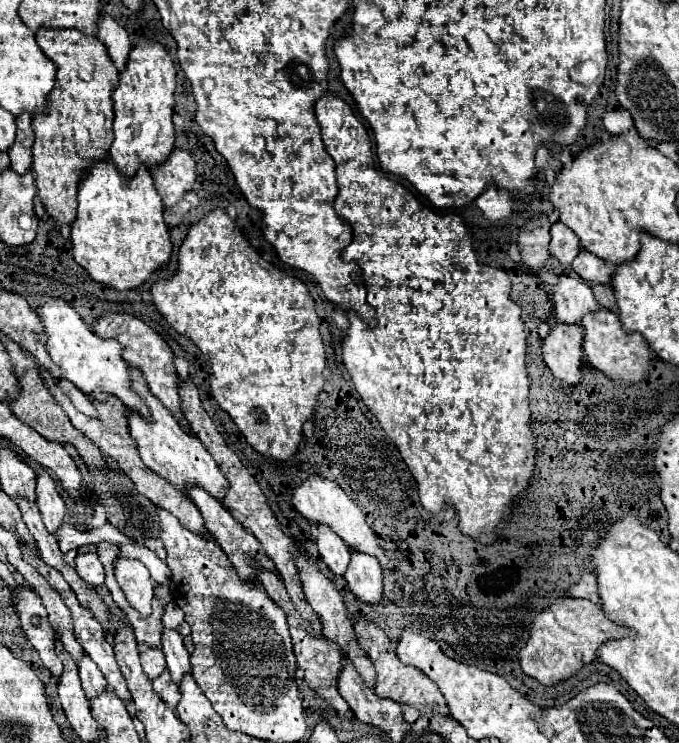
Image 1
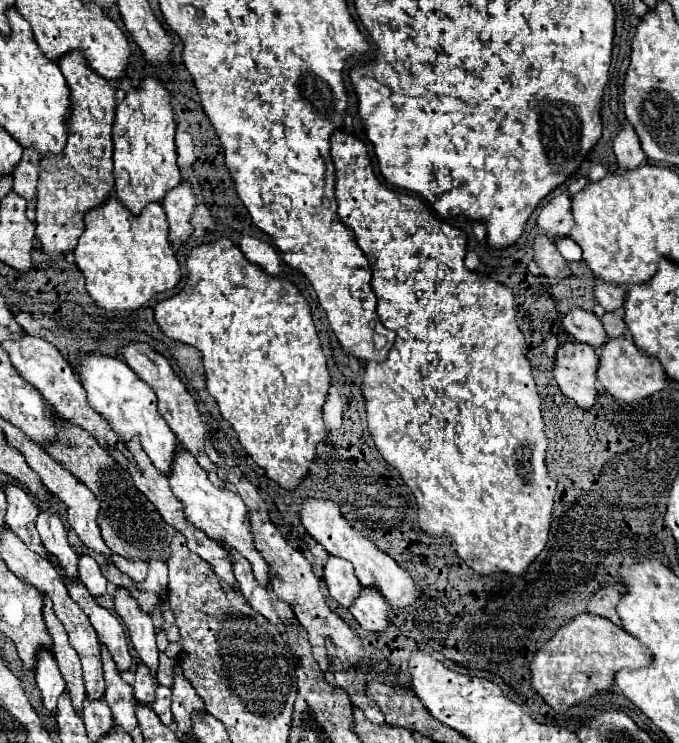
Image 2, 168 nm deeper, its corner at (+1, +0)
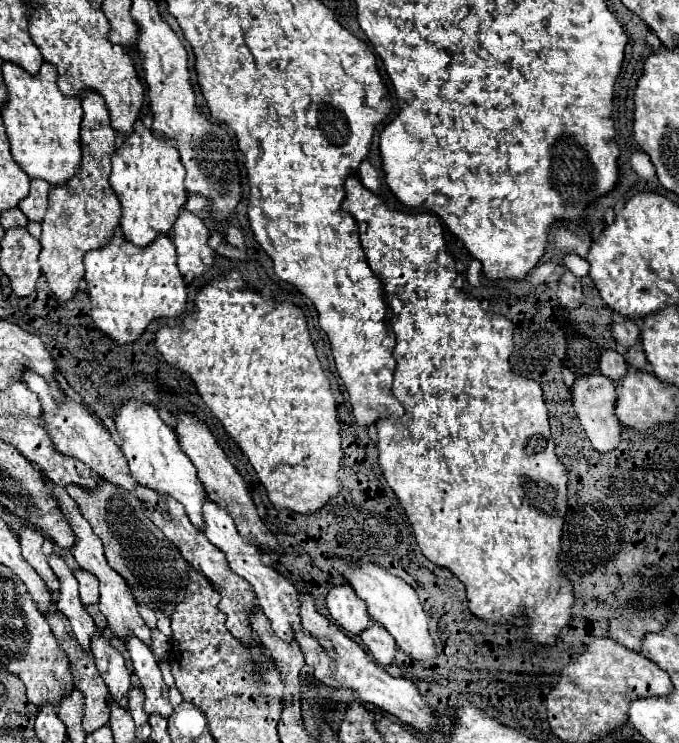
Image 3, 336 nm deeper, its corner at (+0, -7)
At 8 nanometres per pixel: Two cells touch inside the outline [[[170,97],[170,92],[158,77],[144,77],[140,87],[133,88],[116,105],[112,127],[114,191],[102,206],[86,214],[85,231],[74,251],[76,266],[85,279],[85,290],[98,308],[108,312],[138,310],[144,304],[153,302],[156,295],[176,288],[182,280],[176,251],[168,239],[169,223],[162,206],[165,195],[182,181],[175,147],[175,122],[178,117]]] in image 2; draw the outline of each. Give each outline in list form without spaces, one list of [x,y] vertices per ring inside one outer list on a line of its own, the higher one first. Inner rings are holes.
[[[144,77],[140,87],[125,94],[116,105],[112,127],[114,197],[135,216],[151,202],[163,203],[165,195],[181,184],[175,141],[176,119],[170,92],[158,77]]]
[[[112,194],[102,206],[87,213],[84,222],[85,231],[79,237],[74,259],[84,276],[85,290],[98,308],[108,310],[108,312],[138,310],[144,304],[153,302],[156,295],[176,288],[182,280],[181,266],[177,261],[176,251],[168,239],[170,229],[162,203],[151,202],[151,205],[145,206],[141,214],[135,216],[125,209]]]

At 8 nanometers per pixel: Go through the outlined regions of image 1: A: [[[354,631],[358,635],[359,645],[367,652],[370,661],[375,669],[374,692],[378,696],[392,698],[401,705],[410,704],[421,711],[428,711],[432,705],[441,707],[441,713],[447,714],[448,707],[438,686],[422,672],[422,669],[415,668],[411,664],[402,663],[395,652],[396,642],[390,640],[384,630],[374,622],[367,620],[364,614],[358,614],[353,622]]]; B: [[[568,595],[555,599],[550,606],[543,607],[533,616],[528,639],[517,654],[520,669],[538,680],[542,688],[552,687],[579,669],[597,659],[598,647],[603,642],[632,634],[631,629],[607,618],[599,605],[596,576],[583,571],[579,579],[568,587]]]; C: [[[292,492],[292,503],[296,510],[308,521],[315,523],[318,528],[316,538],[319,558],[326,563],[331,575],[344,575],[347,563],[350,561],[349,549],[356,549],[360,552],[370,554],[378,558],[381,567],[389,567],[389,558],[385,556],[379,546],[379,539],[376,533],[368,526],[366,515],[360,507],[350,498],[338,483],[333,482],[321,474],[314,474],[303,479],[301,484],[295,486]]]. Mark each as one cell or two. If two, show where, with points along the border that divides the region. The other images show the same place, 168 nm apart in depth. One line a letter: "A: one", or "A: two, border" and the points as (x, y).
A: one
B: two, border (568, 595), (590, 599), (598, 604)
C: two, border (317, 525), (319, 523), (326, 523), (349, 548)

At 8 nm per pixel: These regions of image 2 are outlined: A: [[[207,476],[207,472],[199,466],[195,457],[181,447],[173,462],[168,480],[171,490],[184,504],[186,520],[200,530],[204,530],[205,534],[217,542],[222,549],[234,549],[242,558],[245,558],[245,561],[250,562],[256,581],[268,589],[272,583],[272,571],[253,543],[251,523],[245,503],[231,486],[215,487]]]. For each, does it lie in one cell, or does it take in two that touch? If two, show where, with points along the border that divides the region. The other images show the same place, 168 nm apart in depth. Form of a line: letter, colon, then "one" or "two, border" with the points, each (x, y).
A: one

